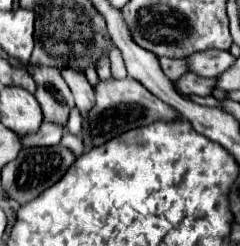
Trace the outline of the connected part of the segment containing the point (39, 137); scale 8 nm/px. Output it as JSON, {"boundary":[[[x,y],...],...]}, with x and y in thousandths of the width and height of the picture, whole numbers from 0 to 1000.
{"boundary":[[[183,496],[158,520],[158,537],[133,537],[133,545],[92,553],[83,577],[92,577],[100,602],[125,602],[125,593],[225,593],[225,585],[250,577],[250,561],[258,561],[267,537],[275,528],[258,512],[208,512],[200,496]]]}

